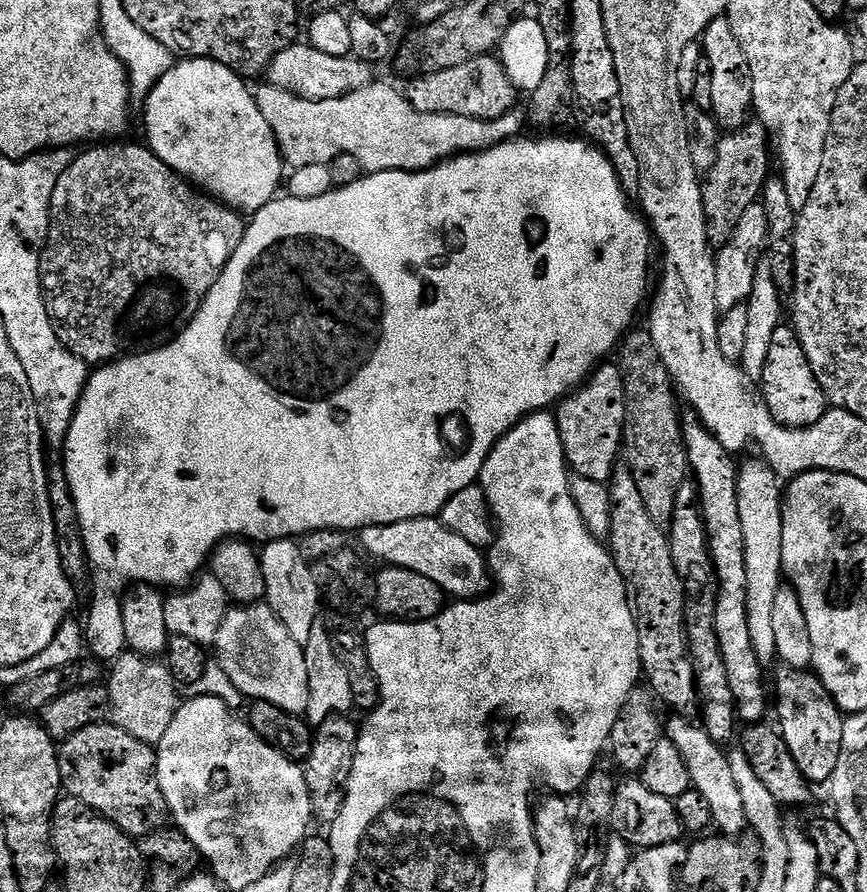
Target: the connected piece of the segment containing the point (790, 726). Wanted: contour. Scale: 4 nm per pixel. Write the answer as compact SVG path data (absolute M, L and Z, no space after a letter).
M777 667L776 688L774 684L774 716L780 732L784 735L798 770L813 786L827 785L838 766L838 754L842 754L842 730L845 713L834 702L815 671L802 668Z

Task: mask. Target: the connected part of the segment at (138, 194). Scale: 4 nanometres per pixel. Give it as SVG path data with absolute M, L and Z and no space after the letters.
M100 142L89 152L75 157L72 165L58 178L58 186L54 186L52 209L48 215L48 236L44 240L44 250L40 253L40 287L44 289L44 305L52 319L58 338L78 358L82 358L89 366L103 366L119 360L125 355L131 344L140 344L144 340L145 349L158 348L161 344L175 340L184 327L198 314L202 302L210 294L214 282L222 274L222 270L230 262L234 250L244 237L246 220L235 208L221 204L219 200L197 190L184 177L177 174L162 158L152 153L151 148L140 144L120 144L124 142Z

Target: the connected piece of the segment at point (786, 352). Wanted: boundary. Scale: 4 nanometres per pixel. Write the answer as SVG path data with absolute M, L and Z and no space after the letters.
M782 326L774 330L774 339L770 342L770 350L766 354L766 366L760 375L758 388L774 422L778 422L784 428L814 426L814 422L821 420L830 408L818 378L814 378L810 358L806 358L806 350L802 350L802 342L796 329L791 326Z

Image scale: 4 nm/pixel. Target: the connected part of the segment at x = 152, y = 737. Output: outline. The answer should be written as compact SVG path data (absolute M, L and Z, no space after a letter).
M125 652L116 658L112 667L114 668L111 674L109 671L106 684L110 698L108 716L111 723L144 744L158 746L166 736L180 705L180 698L177 698L175 692L178 685L170 674L167 663Z

